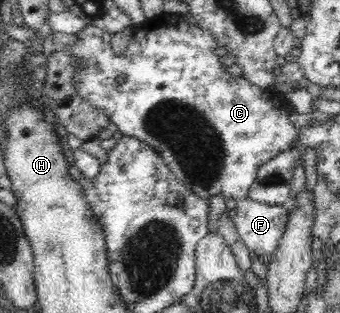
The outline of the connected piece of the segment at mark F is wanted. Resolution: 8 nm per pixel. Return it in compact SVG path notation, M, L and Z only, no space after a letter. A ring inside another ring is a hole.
M249 198L239 199L236 204L237 213L233 219L241 242L252 252L252 255L261 256L259 260L269 266L273 252L279 246L279 240L287 228L290 208L284 205L269 205L269 203L255 202Z

